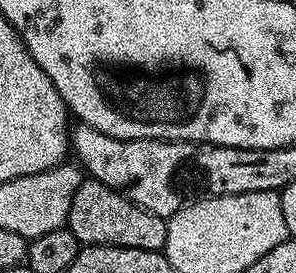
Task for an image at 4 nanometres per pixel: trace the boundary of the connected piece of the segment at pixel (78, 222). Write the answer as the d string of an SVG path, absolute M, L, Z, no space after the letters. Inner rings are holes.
M94 178L81 182L78 193L74 193L74 201L70 201L66 226L74 233L74 237L78 237L81 245L129 247L159 252L164 250L168 232L168 224L162 217L134 205L125 195L118 194Z

